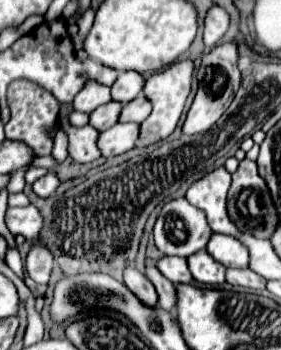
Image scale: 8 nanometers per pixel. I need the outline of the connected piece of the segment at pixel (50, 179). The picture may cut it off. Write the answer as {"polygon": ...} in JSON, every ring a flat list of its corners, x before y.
{"polygon":[[49,172,47,176,39,178,39,180,33,184,33,192,35,192,37,196,41,196,41,198,49,198,49,196,53,196,53,194,57,192,59,184,61,184,61,180,55,176,55,172]]}

